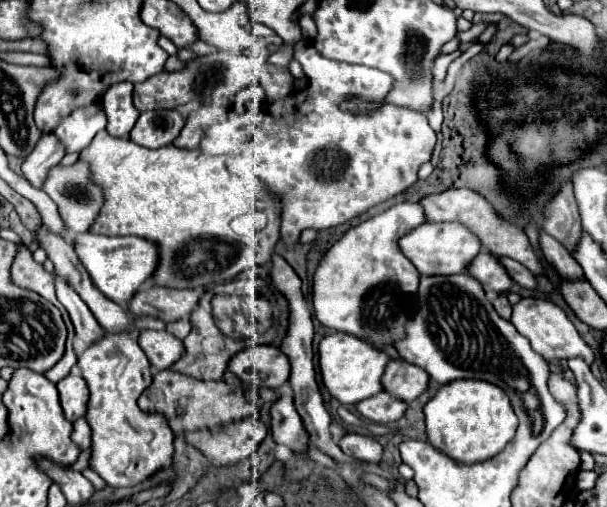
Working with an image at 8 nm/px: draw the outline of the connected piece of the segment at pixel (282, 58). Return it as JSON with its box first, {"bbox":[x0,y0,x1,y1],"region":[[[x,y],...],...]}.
{"bbox":[269,43,294,69],"region":[[[284,43],[282,49],[270,56],[269,64],[288,69],[289,63],[293,58],[293,52],[294,44]]]}

